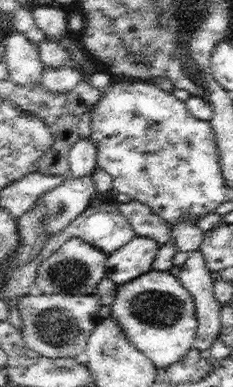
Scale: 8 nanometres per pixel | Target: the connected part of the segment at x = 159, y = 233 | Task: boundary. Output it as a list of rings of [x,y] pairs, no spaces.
[[[132,199],[131,202],[119,204],[119,209],[130,219],[138,236],[153,237],[162,245],[172,240],[173,223],[164,220],[151,205]]]

